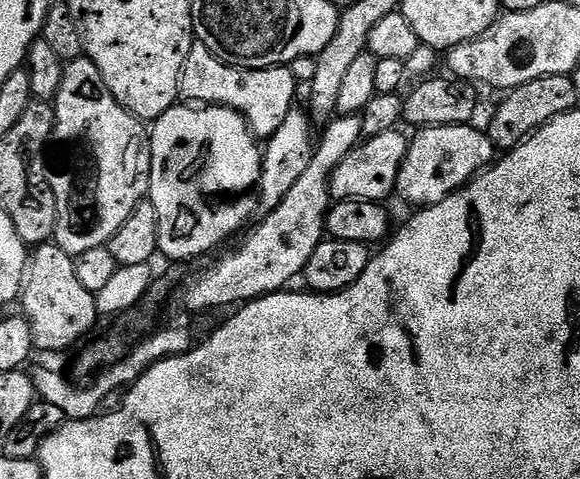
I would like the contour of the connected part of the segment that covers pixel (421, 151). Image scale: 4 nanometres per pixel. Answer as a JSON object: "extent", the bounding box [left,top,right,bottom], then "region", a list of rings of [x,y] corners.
{"extent":[396,125,495,208],"region":[[[476,125],[464,126],[426,126],[412,135],[409,143],[409,151],[403,160],[403,168],[399,168],[397,177],[396,197],[410,202],[413,208],[434,206],[443,200],[447,200],[449,194],[460,190],[462,186],[472,182],[482,170],[493,165],[495,161],[495,147],[484,129],[476,130]]]}

